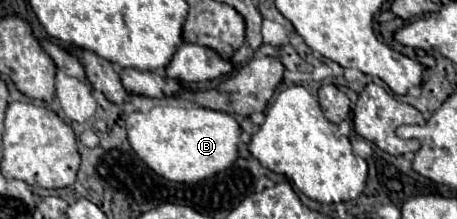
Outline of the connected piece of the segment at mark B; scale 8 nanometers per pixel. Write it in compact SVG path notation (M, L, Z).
M133 96L135 113L127 117L127 137L131 137L133 151L161 177L177 183L197 183L225 171L237 159L237 145L241 127L233 115L203 107L157 107L160 99Z

